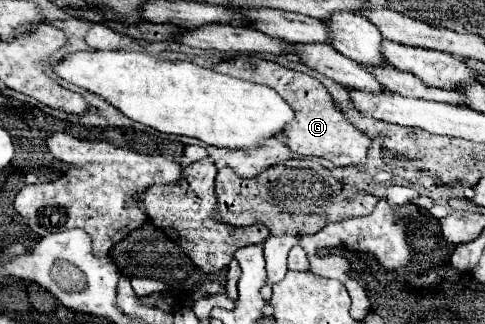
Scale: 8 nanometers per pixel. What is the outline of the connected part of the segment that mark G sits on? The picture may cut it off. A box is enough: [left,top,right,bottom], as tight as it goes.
[215,56,373,166]

